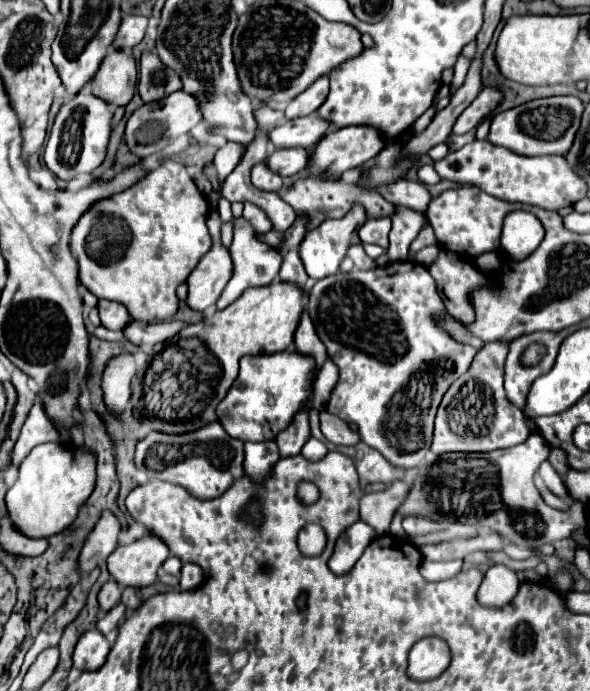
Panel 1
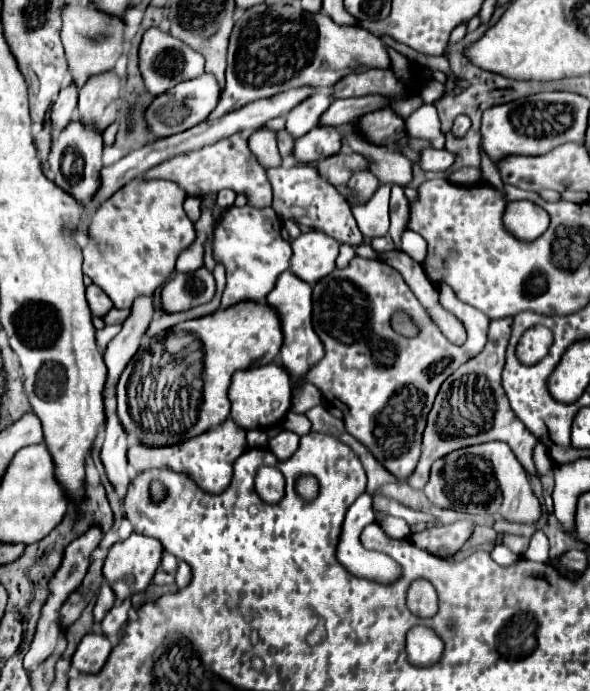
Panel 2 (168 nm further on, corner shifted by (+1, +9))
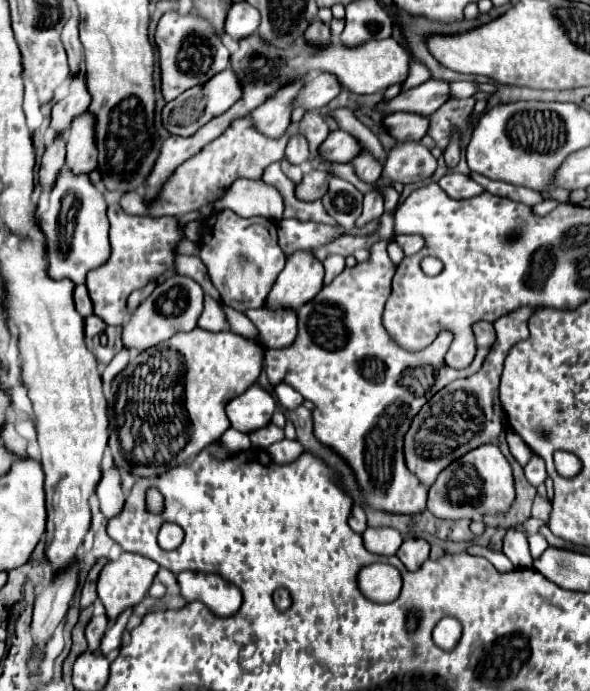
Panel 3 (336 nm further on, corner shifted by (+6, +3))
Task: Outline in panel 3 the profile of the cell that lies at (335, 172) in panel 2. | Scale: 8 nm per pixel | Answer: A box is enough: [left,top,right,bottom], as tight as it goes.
[297,169,329,201]

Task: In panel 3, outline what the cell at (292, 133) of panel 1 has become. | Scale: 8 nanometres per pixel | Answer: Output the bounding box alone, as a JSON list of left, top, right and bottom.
[379,79,449,115]

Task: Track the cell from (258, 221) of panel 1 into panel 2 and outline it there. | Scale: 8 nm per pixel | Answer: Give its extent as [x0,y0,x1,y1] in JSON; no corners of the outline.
[146,133,272,207]

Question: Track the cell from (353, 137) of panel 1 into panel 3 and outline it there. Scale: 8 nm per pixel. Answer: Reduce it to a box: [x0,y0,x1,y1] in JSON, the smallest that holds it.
[383,113,429,141]

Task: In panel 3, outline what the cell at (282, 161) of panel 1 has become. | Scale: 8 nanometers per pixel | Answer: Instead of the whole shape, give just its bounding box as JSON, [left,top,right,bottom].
[321,131,361,163]

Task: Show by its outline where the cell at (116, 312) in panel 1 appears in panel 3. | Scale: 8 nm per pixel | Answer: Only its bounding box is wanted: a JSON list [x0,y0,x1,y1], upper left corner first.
[73,285,93,317]

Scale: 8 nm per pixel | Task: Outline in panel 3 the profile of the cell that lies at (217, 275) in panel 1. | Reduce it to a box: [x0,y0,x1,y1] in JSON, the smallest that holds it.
[123,275,203,351]

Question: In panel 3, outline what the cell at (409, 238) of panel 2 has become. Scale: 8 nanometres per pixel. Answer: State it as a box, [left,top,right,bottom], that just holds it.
[395,235,425,255]

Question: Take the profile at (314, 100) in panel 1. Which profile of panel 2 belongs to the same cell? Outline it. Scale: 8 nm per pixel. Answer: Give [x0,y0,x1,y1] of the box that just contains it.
[286,91,330,139]

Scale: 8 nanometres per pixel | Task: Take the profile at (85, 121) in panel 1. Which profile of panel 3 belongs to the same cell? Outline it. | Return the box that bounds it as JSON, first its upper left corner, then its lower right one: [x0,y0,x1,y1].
[41,169,109,284]

